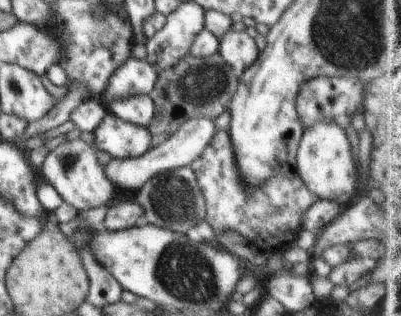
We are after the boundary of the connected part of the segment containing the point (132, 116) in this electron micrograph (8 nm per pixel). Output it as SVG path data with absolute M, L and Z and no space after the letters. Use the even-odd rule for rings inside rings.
M149 95L129 96L125 100L113 100L113 102L109 102L107 110L119 118L137 126L143 126L143 128L147 128L155 116L154 102Z

